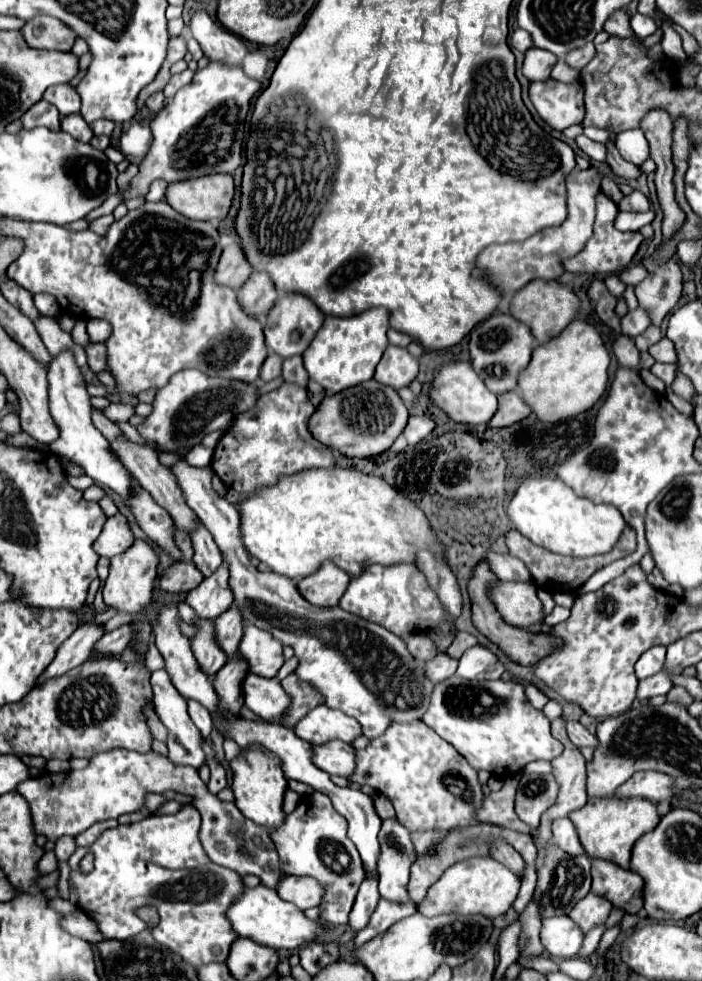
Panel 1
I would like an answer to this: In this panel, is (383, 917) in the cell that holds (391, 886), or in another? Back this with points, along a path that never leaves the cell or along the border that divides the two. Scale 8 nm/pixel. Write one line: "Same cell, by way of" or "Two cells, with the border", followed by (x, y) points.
Two cells, with the border (380, 898), (386, 899), (388, 902), (391, 903), (399, 904), (400, 906), (406, 906), (410, 905), (411, 903), (414, 903)

